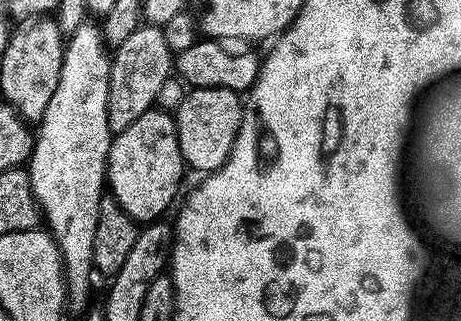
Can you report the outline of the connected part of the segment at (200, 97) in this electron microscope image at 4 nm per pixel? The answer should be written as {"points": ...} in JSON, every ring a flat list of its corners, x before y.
{"points":[[190,88,186,92,183,103,179,103,179,107,175,110,175,116,177,118,177,134,179,135,179,151,190,170,198,169,201,175,208,175,214,173,219,167,223,167,223,163,231,155,231,147,237,138,242,112,242,98,230,89]]}

